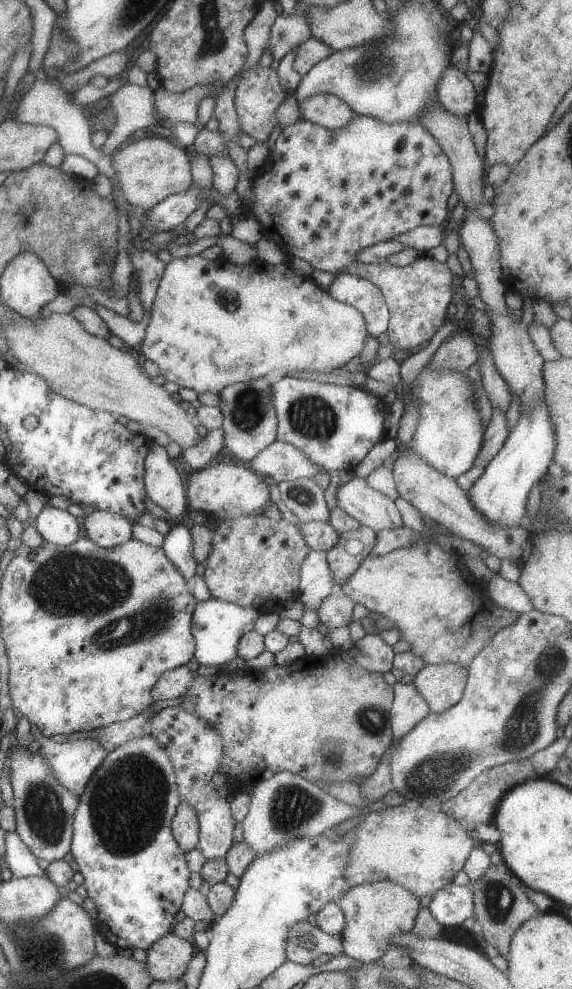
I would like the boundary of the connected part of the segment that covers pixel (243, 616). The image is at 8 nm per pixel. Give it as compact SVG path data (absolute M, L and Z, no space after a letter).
M213 597L197 601L191 617L191 632L194 638L194 655L199 665L221 667L236 656L237 641L246 632L253 631L253 622L260 614L253 608L237 606Z

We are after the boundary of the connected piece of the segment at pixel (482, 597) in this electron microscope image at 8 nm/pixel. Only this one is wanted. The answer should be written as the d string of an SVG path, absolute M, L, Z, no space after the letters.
M432 541L415 543L407 548L401 547L393 549L391 552L384 555L367 555L359 563L357 570L354 570L353 574L351 574L345 582L342 582L336 590L347 596L347 598L350 598L354 604L359 602L359 604L362 604L369 612L375 612L375 614L379 614L381 617L385 616L385 618L391 620L394 624L394 628L401 633L401 640L411 642L411 649L409 650L411 651L411 654L421 658L425 665L452 662L453 664L459 664L459 666L467 668L475 654L485 646L487 639L490 636L493 636L493 634L495 634L501 627L513 622L519 615L515 611L508 611L496 607L488 597L484 584L476 580L470 570L466 567L465 560L463 560L462 556L458 555L455 551L444 551L439 545L436 545Z

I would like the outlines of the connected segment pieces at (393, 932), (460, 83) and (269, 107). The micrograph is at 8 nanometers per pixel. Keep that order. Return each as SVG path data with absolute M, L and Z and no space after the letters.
M388 880L355 885L349 889L335 902L344 916L344 927L339 932L344 954L359 963L377 961L391 948L391 937L398 937L413 928L420 902L421 899L412 895L410 890Z
M453 66L445 69L436 84L434 92L441 108L460 116L467 122L467 116L475 112L475 90L465 72Z
M259 63L240 73L234 92L234 108L239 119L241 132L262 143L272 138L276 132L276 108L283 102L284 92L280 89L276 70L261 67Z

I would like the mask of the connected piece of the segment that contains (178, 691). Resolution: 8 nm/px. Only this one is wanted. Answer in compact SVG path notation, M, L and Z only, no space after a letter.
M187 665L163 671L157 682L151 687L150 695L153 701L174 699L184 693L190 680L194 679L195 672L189 670Z

